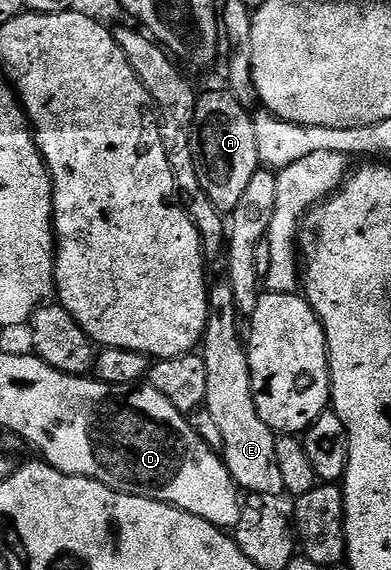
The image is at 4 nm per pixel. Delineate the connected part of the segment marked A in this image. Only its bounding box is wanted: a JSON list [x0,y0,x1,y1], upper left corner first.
[194,90,262,213]

